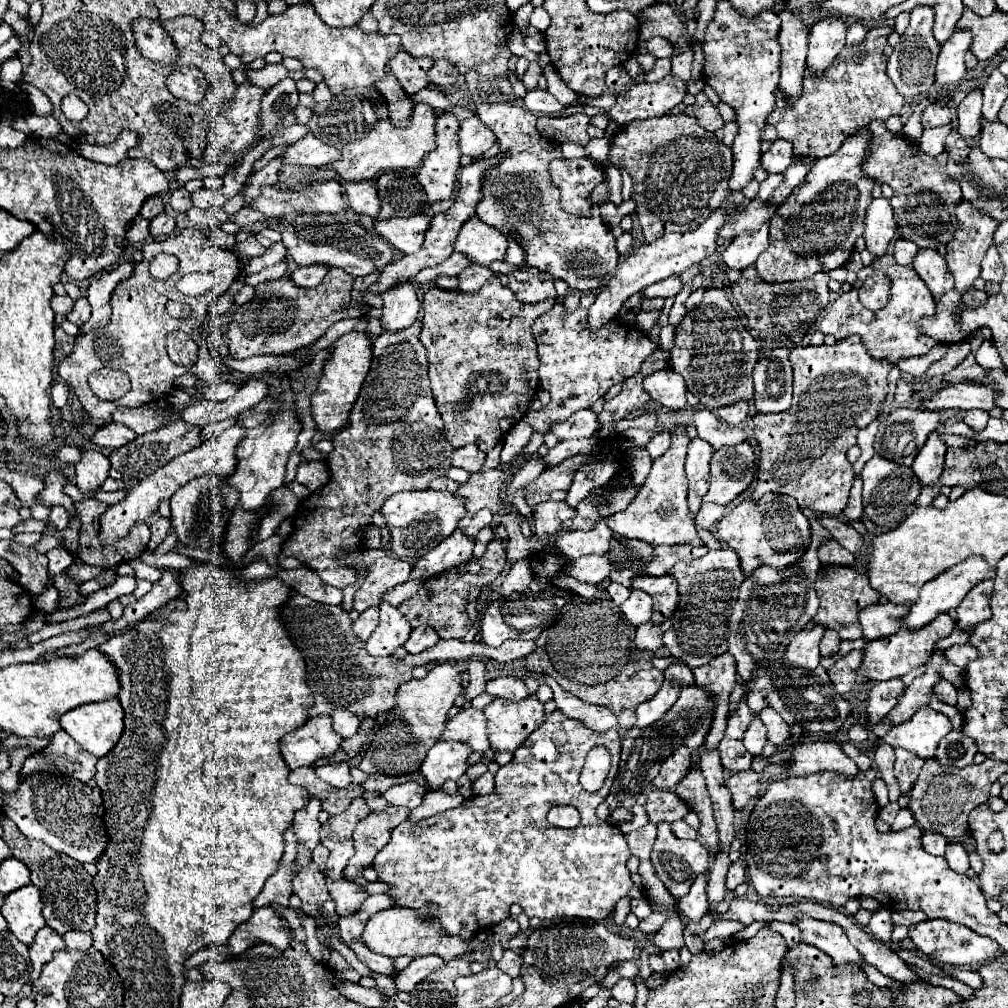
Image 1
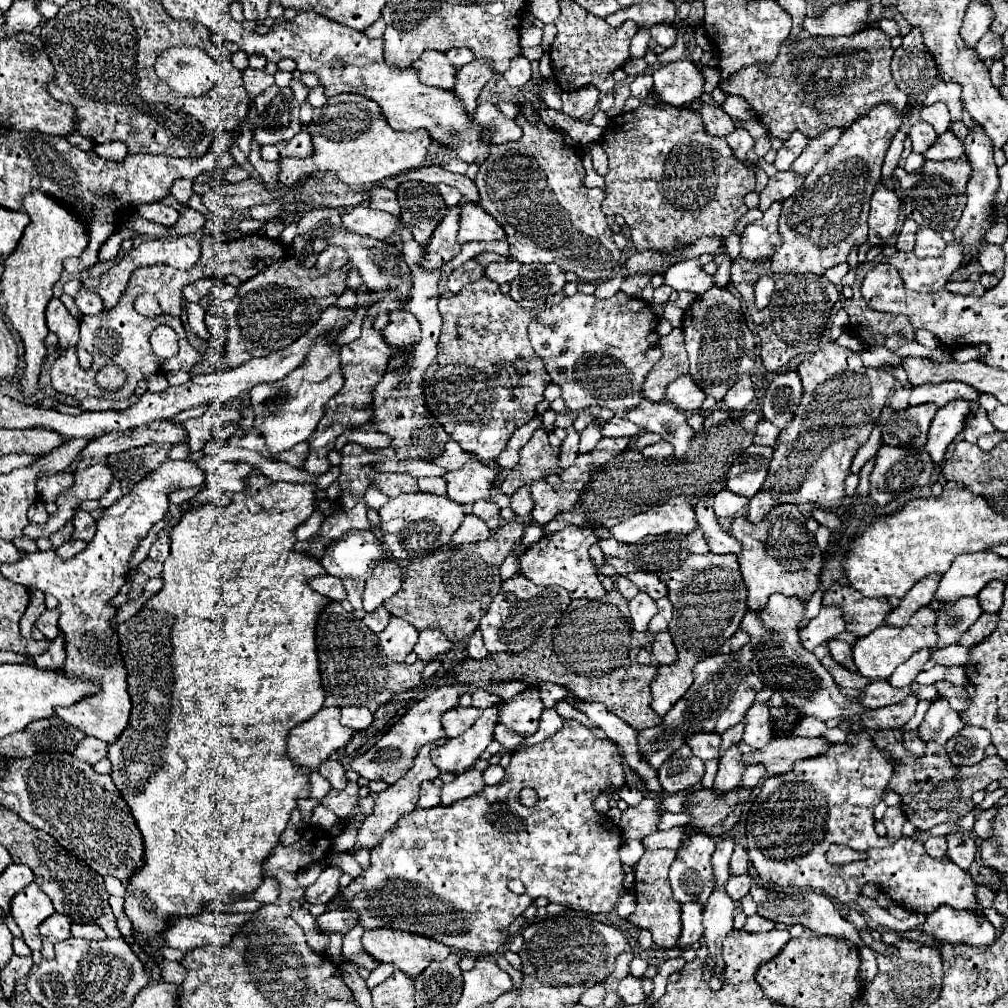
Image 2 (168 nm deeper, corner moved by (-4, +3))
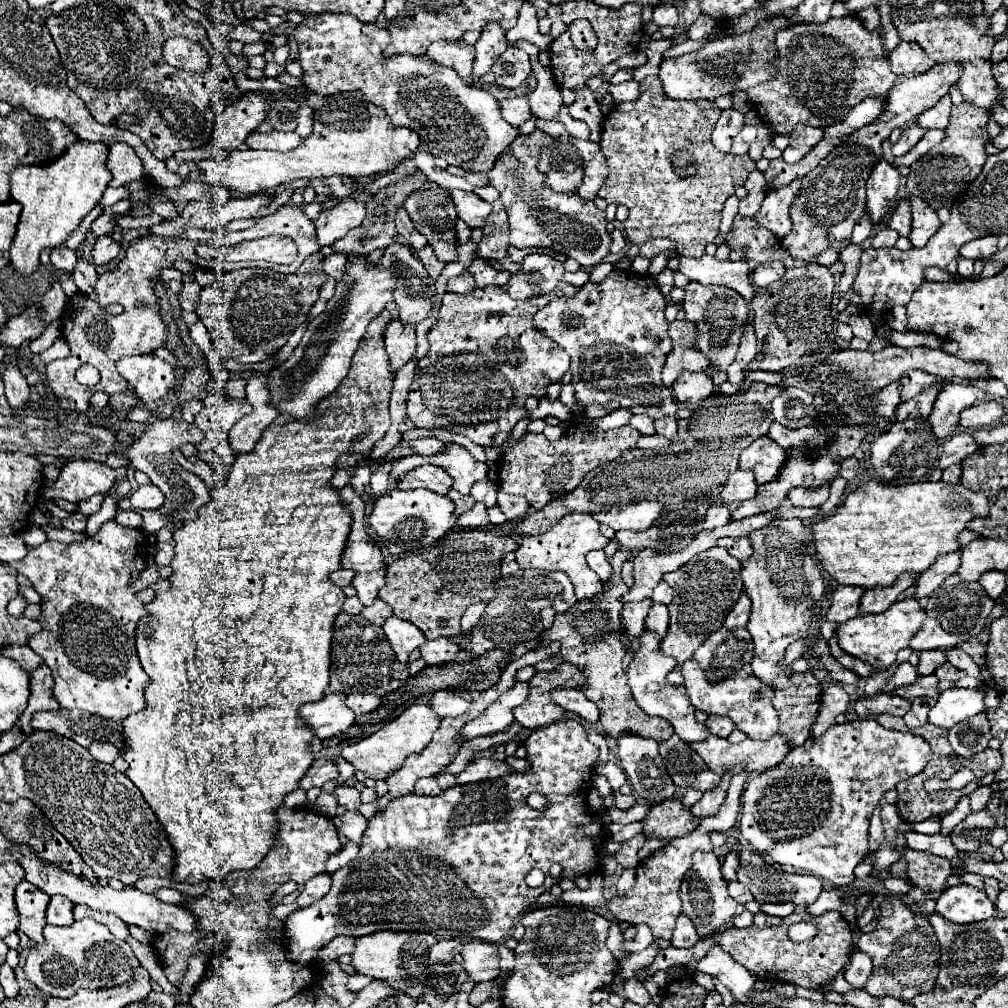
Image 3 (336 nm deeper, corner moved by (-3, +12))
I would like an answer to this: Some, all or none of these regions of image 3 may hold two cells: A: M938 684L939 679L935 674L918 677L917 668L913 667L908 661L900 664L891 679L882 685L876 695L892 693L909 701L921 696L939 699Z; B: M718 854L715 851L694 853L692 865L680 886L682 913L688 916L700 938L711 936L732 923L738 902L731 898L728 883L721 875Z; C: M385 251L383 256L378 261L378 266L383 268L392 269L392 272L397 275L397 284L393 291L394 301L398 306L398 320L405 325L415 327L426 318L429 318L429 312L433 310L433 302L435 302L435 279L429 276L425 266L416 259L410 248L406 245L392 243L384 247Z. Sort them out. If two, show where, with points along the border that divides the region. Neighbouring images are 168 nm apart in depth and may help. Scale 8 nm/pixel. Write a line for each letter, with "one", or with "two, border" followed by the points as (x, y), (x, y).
A: two, border (918, 678), (910, 684), (896, 687), (891, 692)
B: one
C: one

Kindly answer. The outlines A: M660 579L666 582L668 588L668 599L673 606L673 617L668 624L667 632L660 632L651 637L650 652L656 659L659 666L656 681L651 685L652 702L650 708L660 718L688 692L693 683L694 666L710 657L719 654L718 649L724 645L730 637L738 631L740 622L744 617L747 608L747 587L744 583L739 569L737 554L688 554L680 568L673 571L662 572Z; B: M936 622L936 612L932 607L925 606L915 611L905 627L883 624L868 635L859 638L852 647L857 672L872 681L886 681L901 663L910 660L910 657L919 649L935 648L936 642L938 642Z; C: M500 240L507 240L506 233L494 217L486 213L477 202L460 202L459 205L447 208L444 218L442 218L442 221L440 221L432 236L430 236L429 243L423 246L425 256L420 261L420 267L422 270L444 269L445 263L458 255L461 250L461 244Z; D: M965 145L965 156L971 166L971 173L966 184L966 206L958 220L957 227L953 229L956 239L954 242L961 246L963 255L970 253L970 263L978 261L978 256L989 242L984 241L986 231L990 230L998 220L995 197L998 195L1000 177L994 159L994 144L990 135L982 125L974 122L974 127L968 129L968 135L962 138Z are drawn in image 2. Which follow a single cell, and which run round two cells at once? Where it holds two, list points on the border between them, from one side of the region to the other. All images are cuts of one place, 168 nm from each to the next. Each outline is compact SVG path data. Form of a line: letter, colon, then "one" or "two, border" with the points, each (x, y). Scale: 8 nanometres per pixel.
A: two, border (668, 632), (677, 651), (677, 657), (673, 665), (659, 666)
B: one
C: two, border (464, 202), (459, 212), (458, 232), (456, 235), (456, 239), (460, 244)
D: one

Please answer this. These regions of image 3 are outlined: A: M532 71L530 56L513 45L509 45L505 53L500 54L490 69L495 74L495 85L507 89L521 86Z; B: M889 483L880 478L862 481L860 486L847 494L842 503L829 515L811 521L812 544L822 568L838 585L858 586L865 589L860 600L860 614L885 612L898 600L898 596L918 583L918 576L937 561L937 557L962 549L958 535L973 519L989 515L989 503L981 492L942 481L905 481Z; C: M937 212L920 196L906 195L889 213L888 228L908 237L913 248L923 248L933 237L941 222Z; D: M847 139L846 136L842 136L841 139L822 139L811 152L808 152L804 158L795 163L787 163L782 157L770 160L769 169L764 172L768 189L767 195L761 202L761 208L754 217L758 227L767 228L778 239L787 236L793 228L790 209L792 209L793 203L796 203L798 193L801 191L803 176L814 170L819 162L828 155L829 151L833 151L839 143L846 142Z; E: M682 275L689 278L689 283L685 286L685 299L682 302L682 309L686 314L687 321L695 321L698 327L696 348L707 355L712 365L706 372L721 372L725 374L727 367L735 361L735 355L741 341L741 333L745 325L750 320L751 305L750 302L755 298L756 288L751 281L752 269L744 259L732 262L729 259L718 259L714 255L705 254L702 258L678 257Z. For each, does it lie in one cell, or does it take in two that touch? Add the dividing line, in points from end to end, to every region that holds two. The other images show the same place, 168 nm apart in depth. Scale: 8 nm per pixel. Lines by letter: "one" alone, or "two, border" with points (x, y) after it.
A: one
B: two, border (920, 574), (918, 572), (904, 572), (891, 585), (876, 585), (865, 589)
C: two, border (906, 197), (911, 215), (911, 226), (908, 236)
D: two, border (801, 179), (796, 178), (781, 187), (768, 189)
E: two, border (690, 281), (730, 287), (749, 302)

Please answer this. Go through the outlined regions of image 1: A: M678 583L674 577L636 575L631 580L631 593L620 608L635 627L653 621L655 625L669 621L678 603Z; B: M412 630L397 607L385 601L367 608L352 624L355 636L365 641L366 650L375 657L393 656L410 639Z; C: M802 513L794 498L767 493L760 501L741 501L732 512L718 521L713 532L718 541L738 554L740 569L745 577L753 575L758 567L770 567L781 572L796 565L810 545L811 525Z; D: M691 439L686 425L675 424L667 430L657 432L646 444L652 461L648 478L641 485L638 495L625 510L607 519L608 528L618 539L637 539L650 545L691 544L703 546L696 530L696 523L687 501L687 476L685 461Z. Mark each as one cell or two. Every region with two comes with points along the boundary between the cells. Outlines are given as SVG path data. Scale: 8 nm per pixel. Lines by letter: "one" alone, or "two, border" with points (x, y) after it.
A: two, border (631, 590), (641, 589), (650, 597), (651, 620)
B: two, border (379, 606), (377, 625), (366, 641)
C: one
D: two, border (665, 430), (670, 434), (669, 446), (653, 461)

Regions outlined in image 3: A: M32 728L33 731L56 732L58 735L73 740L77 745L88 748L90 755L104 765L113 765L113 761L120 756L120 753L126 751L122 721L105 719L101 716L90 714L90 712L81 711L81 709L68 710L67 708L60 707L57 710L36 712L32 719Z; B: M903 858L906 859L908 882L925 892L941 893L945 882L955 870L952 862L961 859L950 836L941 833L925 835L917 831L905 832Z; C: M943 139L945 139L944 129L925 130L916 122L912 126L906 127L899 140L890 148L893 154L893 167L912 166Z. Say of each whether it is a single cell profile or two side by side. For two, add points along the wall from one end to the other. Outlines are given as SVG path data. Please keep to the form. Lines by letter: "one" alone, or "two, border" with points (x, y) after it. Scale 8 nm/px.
A: two, border (87, 747), (96, 740), (107, 741), (120, 752)
B: two, border (905, 850), (909, 848), (918, 851), (929, 851), (934, 855), (945, 857), (951, 862)
C: two, border (926, 130), (907, 153), (893, 157)

